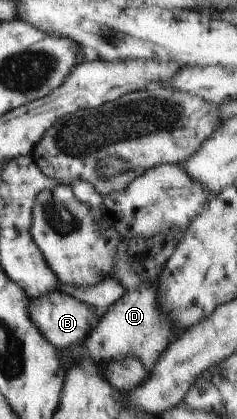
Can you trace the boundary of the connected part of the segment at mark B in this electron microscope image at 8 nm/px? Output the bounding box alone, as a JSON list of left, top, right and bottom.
[28,290,98,350]

